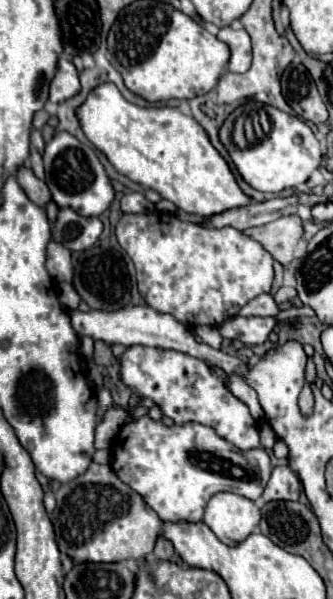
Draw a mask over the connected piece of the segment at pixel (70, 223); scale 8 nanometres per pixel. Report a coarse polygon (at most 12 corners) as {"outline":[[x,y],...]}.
{"outline":[[59,210],[55,240],[69,250],[91,248],[101,232],[99,218]]}

